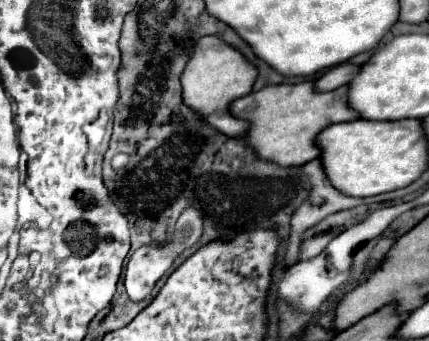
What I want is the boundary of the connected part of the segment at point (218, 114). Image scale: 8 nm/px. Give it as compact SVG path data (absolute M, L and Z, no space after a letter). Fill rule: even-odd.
M204 36L196 40L196 44L188 50L188 62L180 76L182 102L190 110L200 114L200 118L206 120L216 132L232 138L242 138L242 134L248 128L248 122L236 120L228 112L228 104L240 96L246 96L252 90L256 74L256 68L248 64L238 50L222 42L218 36Z

